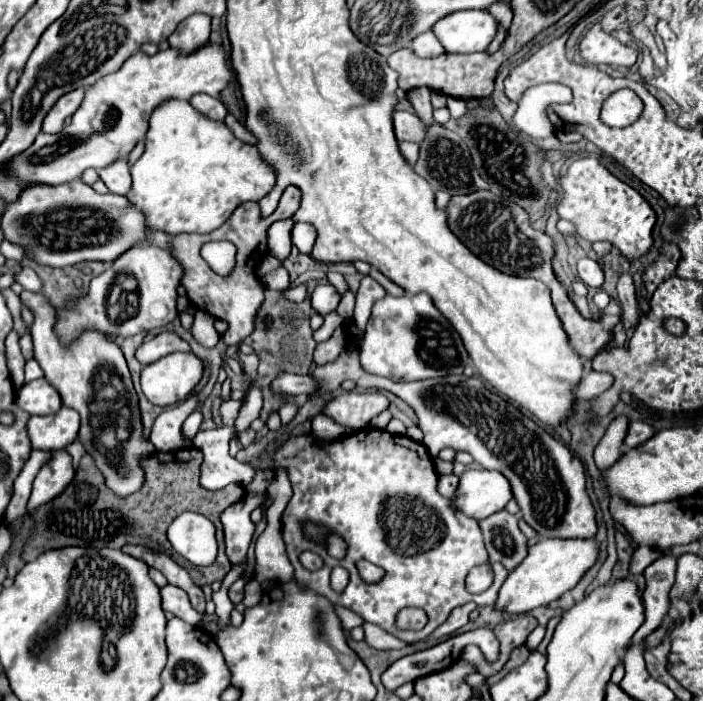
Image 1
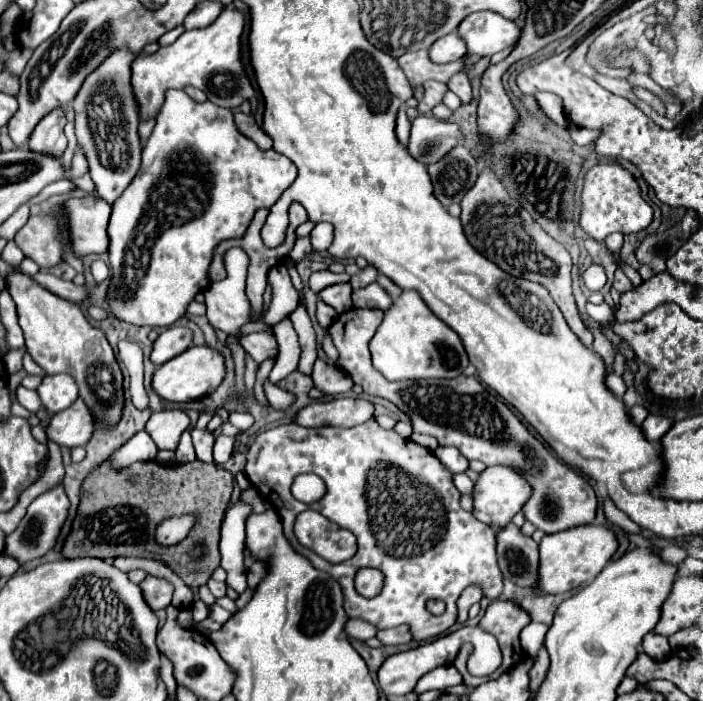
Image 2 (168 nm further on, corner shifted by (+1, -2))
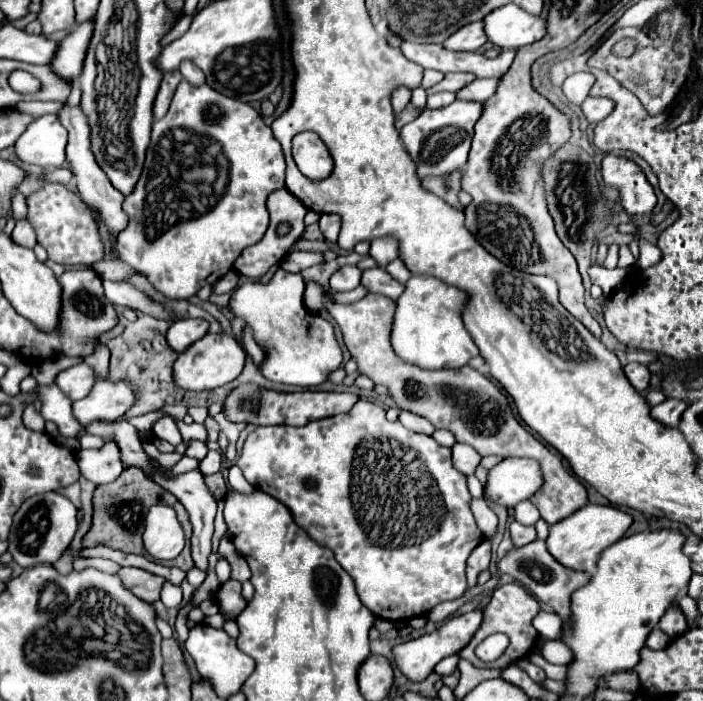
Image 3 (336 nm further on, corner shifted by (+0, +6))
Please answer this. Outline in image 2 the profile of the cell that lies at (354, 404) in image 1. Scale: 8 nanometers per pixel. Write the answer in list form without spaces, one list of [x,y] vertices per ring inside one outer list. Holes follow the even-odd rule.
[[[340,397],[332,401],[314,401],[308,407],[304,407],[296,415],[296,423],[304,427],[324,427],[324,425],[334,425],[334,427],[356,427],[358,423],[366,423],[368,419],[374,417],[374,405],[368,399],[362,397]]]

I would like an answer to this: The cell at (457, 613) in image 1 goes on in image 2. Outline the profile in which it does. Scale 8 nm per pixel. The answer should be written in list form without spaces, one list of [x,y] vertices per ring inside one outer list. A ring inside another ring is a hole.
[[[476,587],[466,589],[466,591],[460,595],[460,599],[458,599],[458,619],[456,619],[456,623],[464,623],[464,621],[468,619],[468,609],[470,609],[474,603],[478,603],[480,599],[482,599],[480,589],[476,589]]]

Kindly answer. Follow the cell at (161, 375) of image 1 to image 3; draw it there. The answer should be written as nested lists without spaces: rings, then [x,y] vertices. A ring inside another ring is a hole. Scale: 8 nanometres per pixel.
[[[207,333],[203,339],[193,343],[187,351],[179,355],[173,367],[173,379],[179,387],[187,391],[205,391],[205,389],[215,389],[225,383],[231,383],[233,379],[239,377],[239,373],[245,367],[245,351],[239,345],[239,341],[227,333]]]

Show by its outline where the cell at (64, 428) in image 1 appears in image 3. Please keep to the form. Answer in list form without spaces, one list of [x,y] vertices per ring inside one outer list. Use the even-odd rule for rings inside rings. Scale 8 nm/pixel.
[[[97,381],[91,393],[73,403],[73,415],[87,427],[91,421],[115,421],[135,405],[135,391],[131,381]]]

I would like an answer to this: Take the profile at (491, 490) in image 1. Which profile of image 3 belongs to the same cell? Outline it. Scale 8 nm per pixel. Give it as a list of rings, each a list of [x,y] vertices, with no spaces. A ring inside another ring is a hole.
[[[511,457],[511,459],[505,459],[503,463],[495,465],[489,471],[485,493],[493,501],[497,501],[499,505],[503,505],[503,507],[515,507],[519,501],[525,501],[525,499],[533,497],[541,489],[541,483],[543,483],[543,475],[541,475],[541,467],[539,467],[539,463],[535,459]]]

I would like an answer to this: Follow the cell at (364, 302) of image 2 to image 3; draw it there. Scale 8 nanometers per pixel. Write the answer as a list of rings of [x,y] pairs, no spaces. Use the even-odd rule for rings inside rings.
[[[379,267],[379,269],[365,269],[361,283],[371,293],[379,293],[379,295],[385,295],[389,299],[397,299],[401,295],[401,291],[405,289],[405,285],[395,281],[383,267]]]

